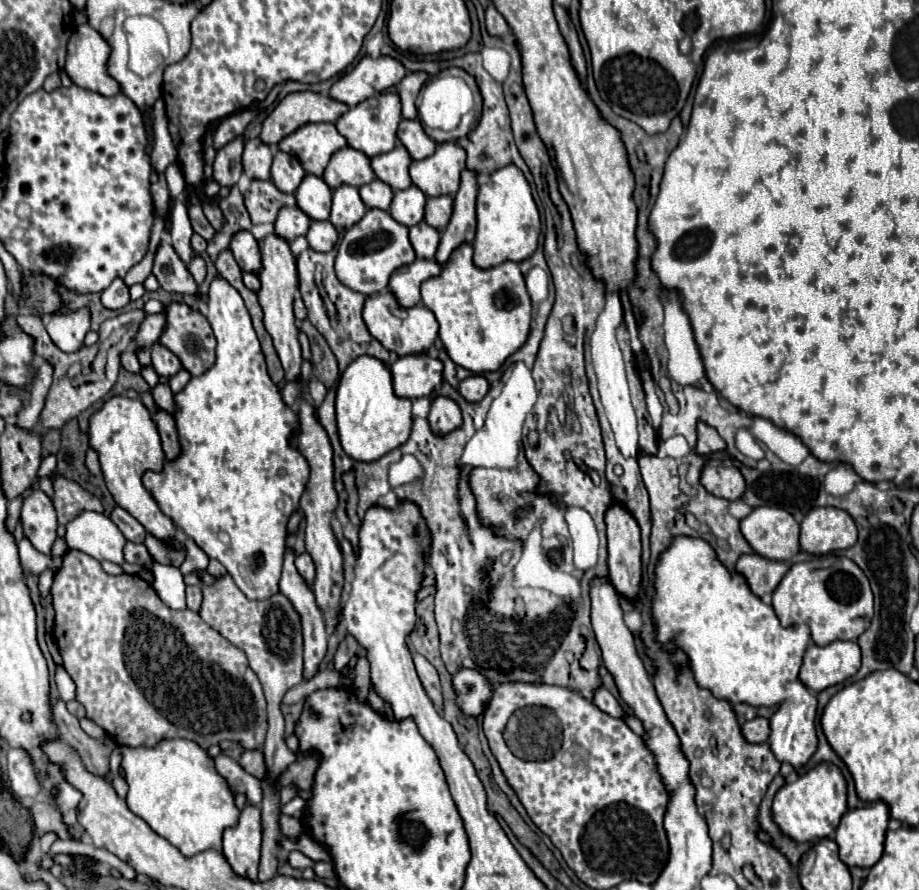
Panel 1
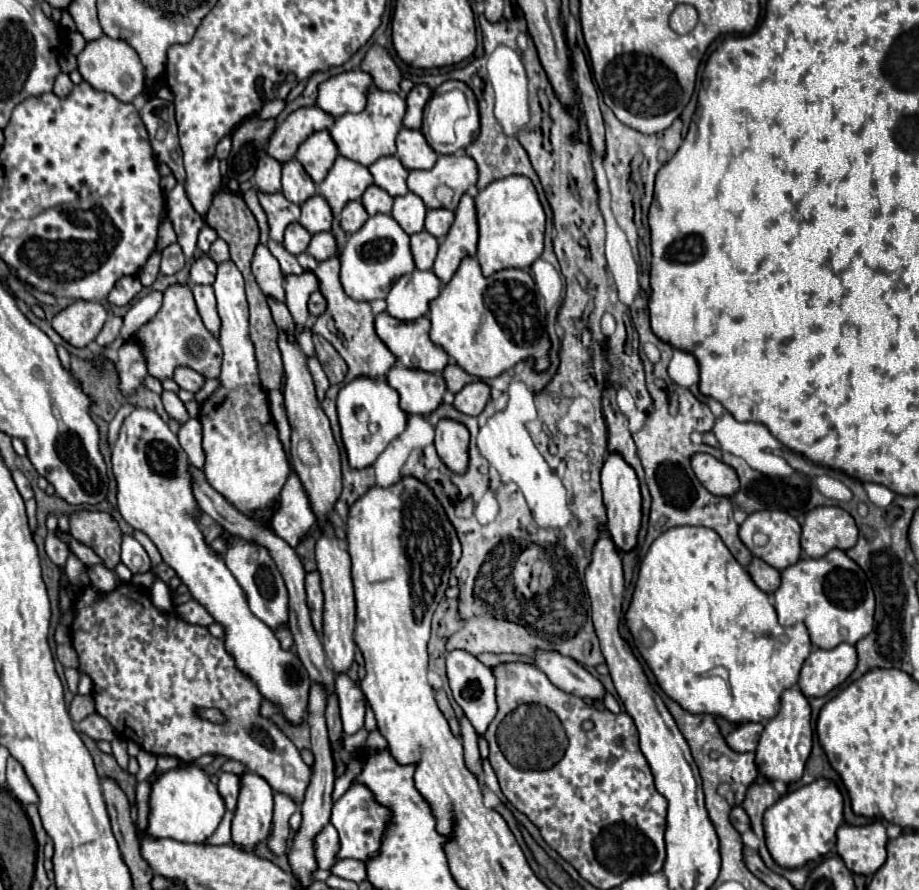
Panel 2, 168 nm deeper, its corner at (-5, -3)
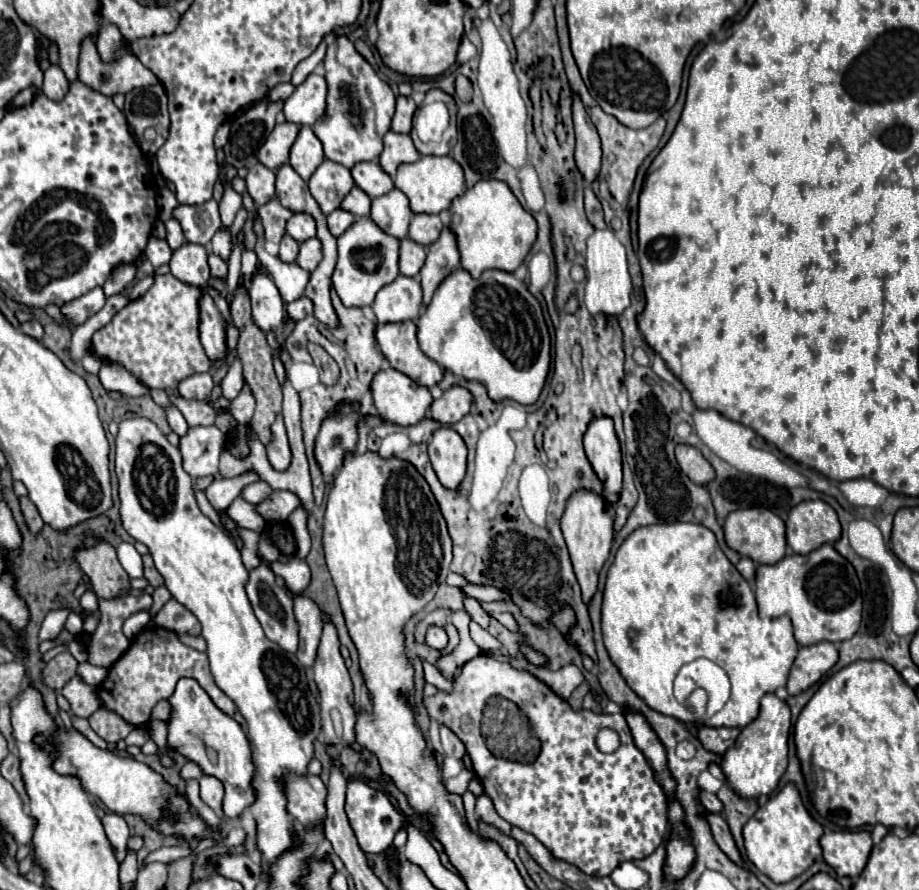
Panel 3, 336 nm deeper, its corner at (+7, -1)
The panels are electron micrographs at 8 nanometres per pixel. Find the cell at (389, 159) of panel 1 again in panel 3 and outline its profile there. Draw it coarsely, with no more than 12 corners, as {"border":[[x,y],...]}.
{"border":[[376,161],[352,167],[356,185],[370,197],[394,189]]}

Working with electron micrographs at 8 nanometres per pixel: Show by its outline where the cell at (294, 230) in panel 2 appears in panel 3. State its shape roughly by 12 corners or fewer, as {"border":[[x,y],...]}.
{"border":[[290,235],[282,237],[280,261],[294,263],[298,243]]}

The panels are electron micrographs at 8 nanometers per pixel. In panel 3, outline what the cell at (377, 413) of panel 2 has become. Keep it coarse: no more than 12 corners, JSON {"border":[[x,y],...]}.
{"border":[[338,405],[340,421],[326,419],[314,443],[324,481],[356,449],[362,413]]}

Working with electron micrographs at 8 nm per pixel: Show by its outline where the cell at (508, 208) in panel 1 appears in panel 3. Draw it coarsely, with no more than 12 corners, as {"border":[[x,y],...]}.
{"border":[[504,181],[456,197],[448,229],[460,265],[514,273],[534,217]]}

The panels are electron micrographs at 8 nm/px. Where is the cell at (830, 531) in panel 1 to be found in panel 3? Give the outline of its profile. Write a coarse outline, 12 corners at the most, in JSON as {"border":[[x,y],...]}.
{"border":[[802,501],[786,519],[798,555],[840,539],[836,511]]}

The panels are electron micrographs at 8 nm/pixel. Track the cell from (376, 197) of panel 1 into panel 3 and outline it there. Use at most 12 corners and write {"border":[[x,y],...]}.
{"border":[[352,187],[340,209],[356,217],[370,215],[370,197]]}

